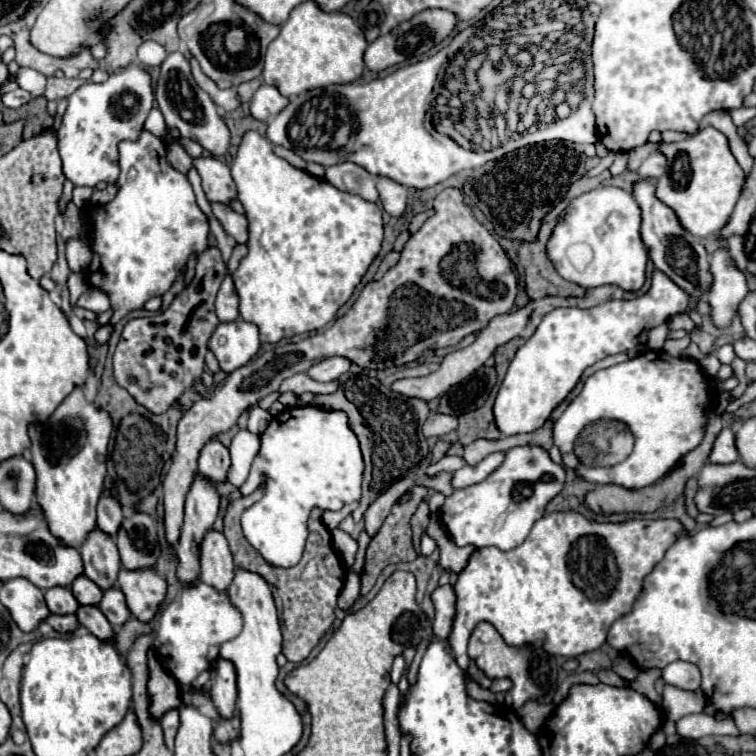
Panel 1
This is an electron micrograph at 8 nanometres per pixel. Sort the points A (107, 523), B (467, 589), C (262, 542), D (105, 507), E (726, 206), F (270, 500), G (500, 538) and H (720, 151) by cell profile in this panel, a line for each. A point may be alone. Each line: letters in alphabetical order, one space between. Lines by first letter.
A D
B
C F
E H
G

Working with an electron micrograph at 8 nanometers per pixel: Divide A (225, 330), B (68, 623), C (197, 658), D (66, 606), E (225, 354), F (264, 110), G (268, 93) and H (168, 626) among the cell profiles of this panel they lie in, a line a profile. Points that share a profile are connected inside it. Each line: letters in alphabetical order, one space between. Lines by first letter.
A E
B
C H
D
F G

